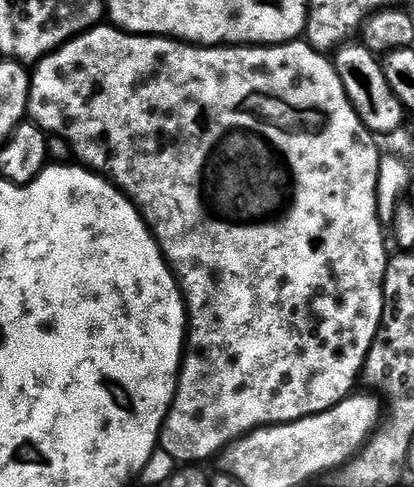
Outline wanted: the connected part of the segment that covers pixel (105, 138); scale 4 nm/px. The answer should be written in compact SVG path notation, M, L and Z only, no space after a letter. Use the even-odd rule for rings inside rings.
M97 26L84 32L81 36L75 36L61 46L58 51L45 56L31 69L30 75L32 85L28 95L28 116L31 123L37 124L45 132L53 136L66 138L70 142L73 157L83 167L92 169L93 172L99 172L100 175L111 180L139 210L144 221L156 241L160 244L160 249L164 252L164 259L168 262L168 267L176 274L176 279L180 282L180 291L184 293L184 305L188 307L188 335L186 337L186 351L184 359L180 365L180 379L176 382L176 397L168 411L168 417L164 423L164 431L160 434L159 447L172 460L180 460L181 465L196 466L200 460L208 460L215 452L221 453L227 449L228 445L242 436L256 431L258 428L270 428L274 424L289 424L298 422L307 416L322 414L330 410L338 402L347 400L353 395L352 388L361 379L364 371L364 363L370 354L370 346L380 329L382 322L382 310L384 309L384 275L388 269L390 251L384 245L384 236L386 240L386 228L380 225L380 209L382 203L379 200L379 162L382 155L382 149L379 148L377 137L358 118L350 98L346 98L346 90L342 86L342 78L338 78L338 70L335 63L325 53L317 52L311 44L303 39L291 40L288 44L270 44L267 46L201 46L198 44L186 44L183 40L173 40L166 36L134 36L131 32L124 31L123 28L115 26Z

